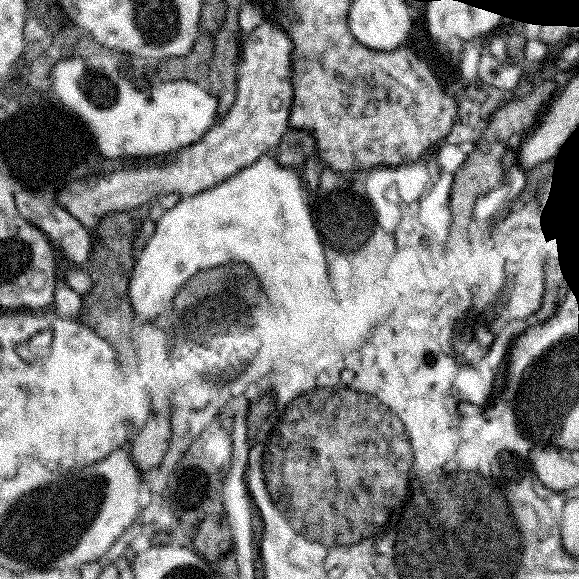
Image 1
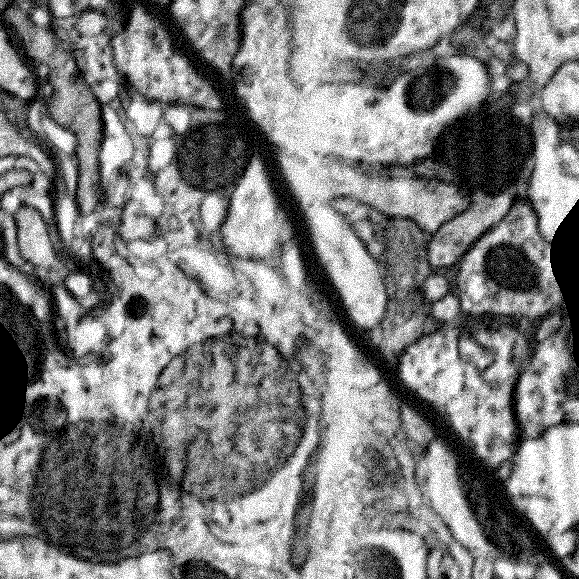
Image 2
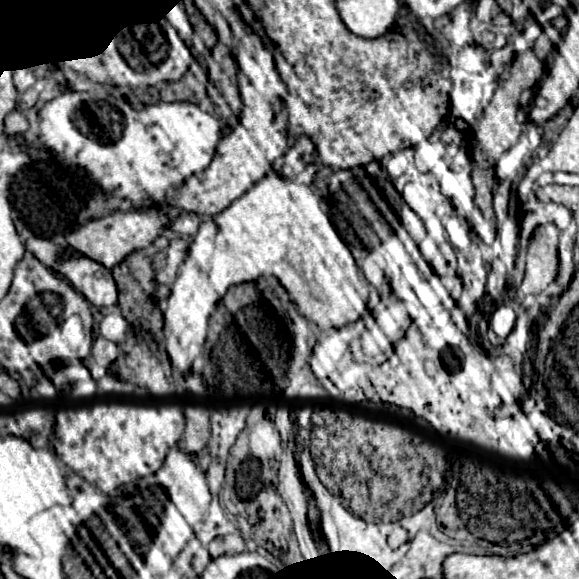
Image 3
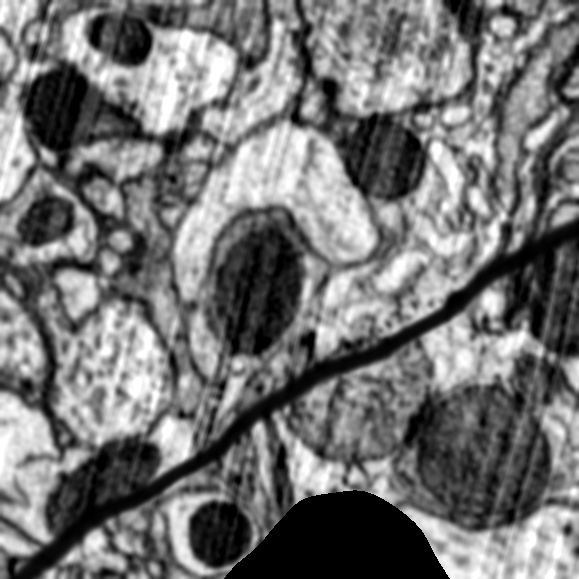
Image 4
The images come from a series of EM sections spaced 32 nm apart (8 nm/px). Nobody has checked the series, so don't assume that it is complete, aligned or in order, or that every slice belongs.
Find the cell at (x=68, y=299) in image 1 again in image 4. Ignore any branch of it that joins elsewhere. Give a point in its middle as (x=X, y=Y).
(x=111, y=263)

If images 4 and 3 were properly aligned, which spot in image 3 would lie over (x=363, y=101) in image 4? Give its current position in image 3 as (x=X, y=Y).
(x=340, y=154)

